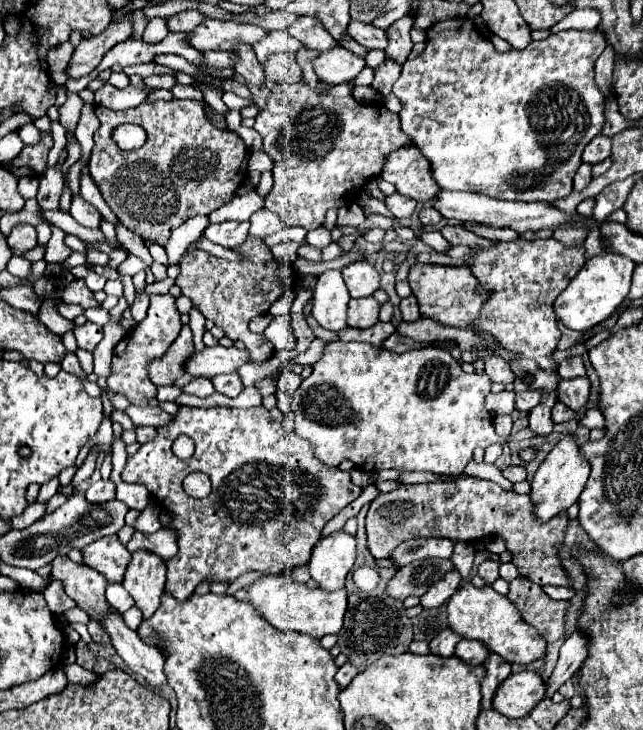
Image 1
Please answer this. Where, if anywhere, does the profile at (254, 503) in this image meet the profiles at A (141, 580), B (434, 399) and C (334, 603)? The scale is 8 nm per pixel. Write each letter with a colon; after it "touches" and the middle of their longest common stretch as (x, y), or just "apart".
A: touches (165, 576)
B: touches (313, 450)
C: touches (278, 573)

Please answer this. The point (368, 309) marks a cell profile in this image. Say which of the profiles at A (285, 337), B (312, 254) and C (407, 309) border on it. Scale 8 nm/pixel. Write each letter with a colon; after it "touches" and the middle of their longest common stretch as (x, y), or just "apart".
A: apart
B: apart
C: apart

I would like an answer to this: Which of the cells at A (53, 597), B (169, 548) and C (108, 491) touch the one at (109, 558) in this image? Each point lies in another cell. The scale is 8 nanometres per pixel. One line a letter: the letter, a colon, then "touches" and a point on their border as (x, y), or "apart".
A: apart
B: touches (127, 550)
C: apart

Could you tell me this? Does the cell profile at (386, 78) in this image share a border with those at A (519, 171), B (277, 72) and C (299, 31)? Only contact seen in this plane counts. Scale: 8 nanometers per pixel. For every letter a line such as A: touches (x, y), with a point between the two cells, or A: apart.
A: touches (397, 79)
B: apart
C: apart

